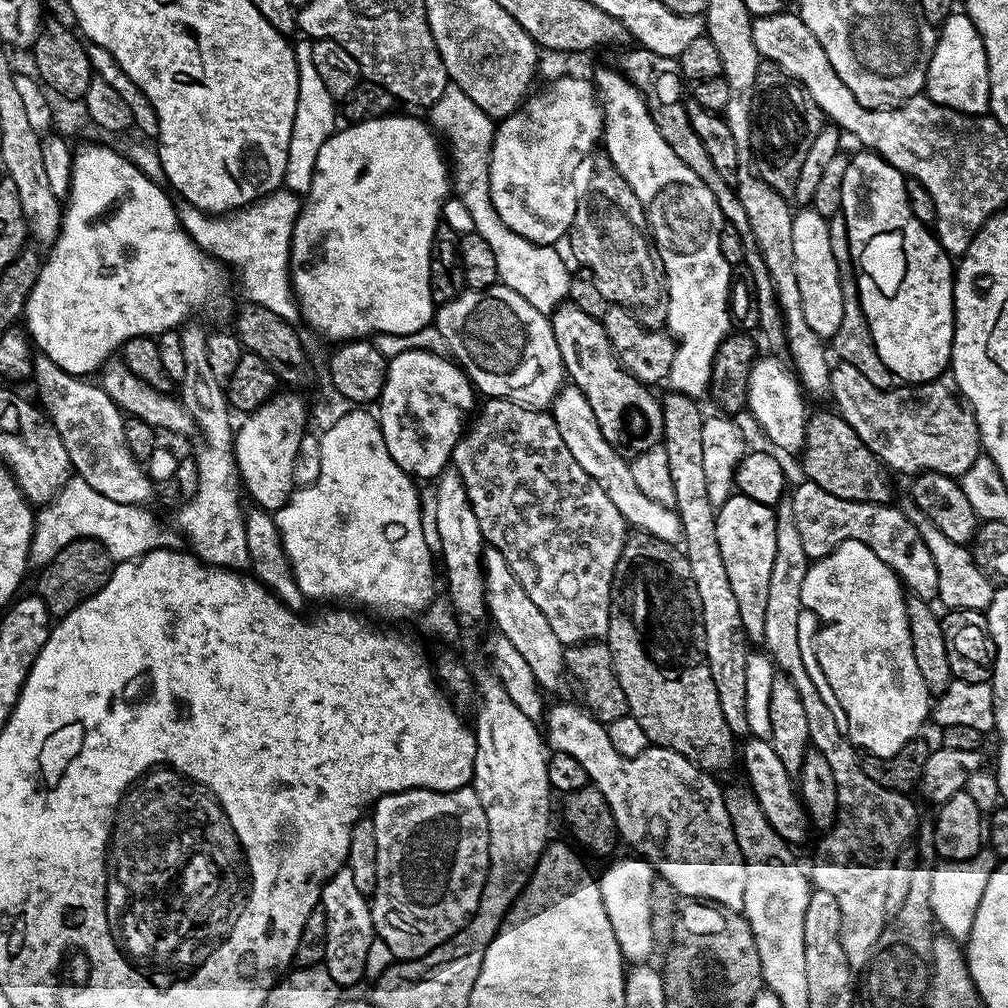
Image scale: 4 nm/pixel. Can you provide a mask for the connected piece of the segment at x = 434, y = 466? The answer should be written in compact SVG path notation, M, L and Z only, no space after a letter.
M410 350L391 357L378 401L380 429L390 458L417 481L439 477L449 467L452 452L466 428L464 415L476 399L478 396L468 375L447 356Z

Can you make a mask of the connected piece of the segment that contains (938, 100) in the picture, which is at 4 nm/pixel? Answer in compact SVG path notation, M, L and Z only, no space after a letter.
M953 11L939 25L936 45L926 70L923 95L935 104L965 112L968 116L983 116L989 111L990 74L986 62L986 46L969 18L967 11Z

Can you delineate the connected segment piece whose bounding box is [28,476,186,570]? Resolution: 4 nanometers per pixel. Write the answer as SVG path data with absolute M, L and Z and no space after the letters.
M69 477L49 504L43 505L33 519L28 565L39 570L48 565L66 546L76 540L97 540L115 563L134 560L155 548L181 551L186 544L179 529L164 529L155 514L145 505L115 502L94 490L85 479Z

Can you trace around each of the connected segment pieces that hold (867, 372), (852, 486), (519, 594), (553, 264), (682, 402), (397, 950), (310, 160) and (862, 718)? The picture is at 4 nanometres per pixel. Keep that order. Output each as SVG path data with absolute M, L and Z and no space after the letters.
M838 211L827 219L830 226L830 247L834 249L834 262L838 262L838 282L842 286L842 322L839 323L838 330L830 338L831 351L834 356L834 351L836 351L835 359L839 363L854 366L854 370L858 370L858 374L862 374L862 378L870 381L870 386L891 388L894 384L893 374L886 366L886 362L882 362L882 358L878 358L878 350L874 346L874 338L870 334L866 314L862 310L856 271L850 254L850 238L846 230L846 218L843 212Z
M829 410L829 412L816 413L813 411L807 417L802 449L803 456L805 472L803 475L814 481L818 486L822 486L822 490L826 490L826 494L834 494L834 498L846 498L854 502L893 503L891 480L893 477L890 475L889 469L868 449L866 442L862 442L862 438L858 438L858 434L854 434L852 427L835 411Z
M485 547L484 550L484 601L490 620L496 623L496 632L499 635L510 638L510 646L526 658L526 666L534 670L534 678L540 683L541 689L549 693L556 692L566 681L566 669L564 667L564 649L566 645L554 634L550 622L546 622L546 614L534 606L530 594L522 590L522 582L514 578L514 570L502 558L497 548Z
M448 83L438 102L432 104L430 119L433 129L450 144L448 154L452 173L450 180L455 197L466 206L474 221L475 232L482 235L497 259L499 281L520 294L526 302L544 315L563 303L569 292L572 273L566 270L553 245L536 244L514 234L498 216L490 198L489 158L496 137L495 121L474 105L458 85Z
M669 391L668 397L663 397L662 407L664 410L664 438L662 447L666 450L666 458L670 461L670 479L674 481L674 511L676 517L680 519L680 535L682 537L682 544L687 560L691 563L691 577L694 578L694 584L697 587L699 601L702 604L702 620L703 620L703 636L704 649L706 650L707 665L710 666L710 674L714 681L714 686L717 687L718 702L721 703L722 716L726 720L726 724L730 728L732 735L737 738L744 738L749 735L749 719L746 718L746 662L748 661L750 650L748 646L748 639L742 626L742 616L739 613L738 600L734 595L734 590L731 589L730 578L727 577L726 566L722 559L721 551L718 547L718 536L716 530L716 514L717 509L710 504L709 495L706 492L706 477L705 471L702 468L702 413L695 399L691 396L684 396L680 392Z
M458 786L453 792L435 792L429 788L411 788L405 792L395 792L389 796L383 796L376 801L370 812L370 819L374 826L374 839L378 842L376 861L378 862L378 878L376 888L370 897L372 910L372 926L375 935L393 952L397 961L417 960L422 958L430 950L434 950L440 944L447 942L450 937L455 936L469 920L472 919L480 895L484 889L484 883L488 877L488 851L490 850L490 834L486 814L482 810L482 802L478 802L478 794L471 786Z
M300 38L300 41L295 41L294 47L296 49L296 65L298 66L298 106L294 110L294 130L290 130L290 150L286 154L286 174L284 175L283 187L297 194L306 194L310 190L312 185L312 175L316 169L316 163L318 162L318 150L322 150L322 146L325 142L332 137L332 133L337 131L338 123L336 124L336 116L338 120L338 104L333 100L330 90L326 90L326 85L322 82L322 77L318 75L318 70L314 66L314 54L312 53L312 40L308 38Z
M847 540L821 560L809 563L806 578L802 578L802 602L809 613L813 612L824 623L816 636L814 664L830 696L832 691L831 699L842 713L848 739L857 749L865 748L863 751L870 756L898 754L906 742L921 735L920 727L930 716L930 693L926 682L922 682L918 662L914 662L906 592L899 578L886 562L882 562L882 558L878 558L878 554L874 554L874 550L870 550L870 546Z

